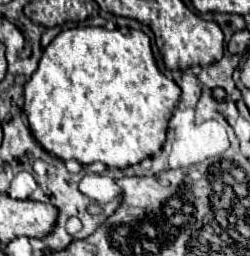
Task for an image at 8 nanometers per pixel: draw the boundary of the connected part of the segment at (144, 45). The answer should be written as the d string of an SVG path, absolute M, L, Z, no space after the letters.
M70 28L60 32L42 52L36 72L24 84L24 114L38 144L60 160L78 160L82 166L102 162L108 168L126 168L154 156L164 140L168 120L178 104L180 88L156 66L150 38L132 28Z

